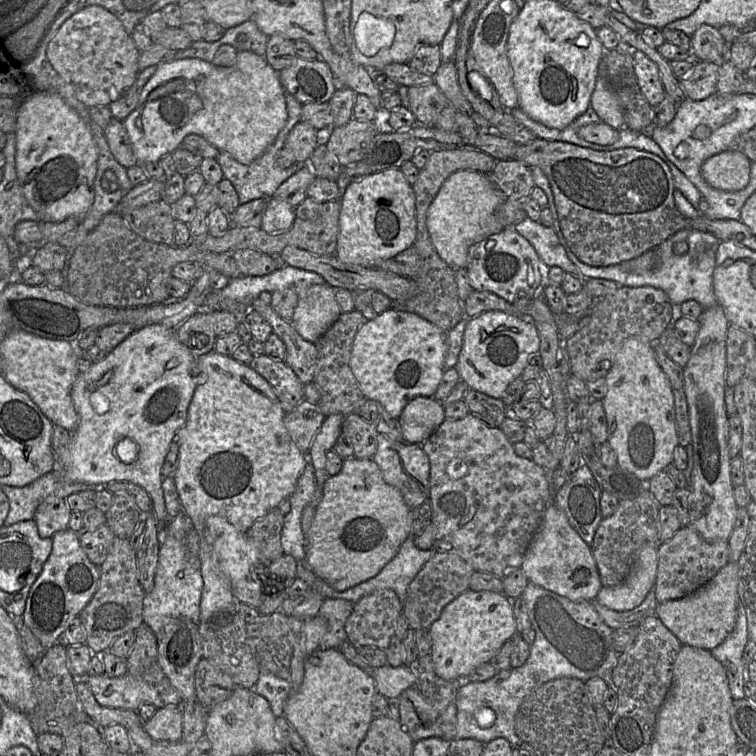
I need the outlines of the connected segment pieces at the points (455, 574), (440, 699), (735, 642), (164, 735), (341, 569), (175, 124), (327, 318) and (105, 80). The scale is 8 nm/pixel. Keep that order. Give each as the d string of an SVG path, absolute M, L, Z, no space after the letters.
M434 551L408 587L402 614L407 619L409 628L429 629L440 617L444 607L469 589L470 578L474 572L473 567L458 554Z
M437 676L437 690L430 698L425 697L416 685L401 693L398 697L399 722L414 742L429 737L438 737L449 742L456 739L456 697L462 685L462 680L463 679L454 679L447 681Z
M739 602L733 631L710 652L724 667L733 700L745 698L744 683L747 667L743 663L743 651L748 642L747 618L743 602Z
M172 704L158 708L142 727L156 741L177 742L182 738L182 708Z
M343 459L339 473L327 477L321 499L315 508L310 529L305 536L305 556L312 572L337 591L345 591L376 576L396 555L409 537L415 513L405 503L400 491L387 484L372 459Z
M251 51L238 52L235 64L229 67L216 66L211 62L196 58L173 59L170 62L154 66L157 66L157 69L142 88L137 106L122 121L132 145L133 154L137 161L136 165L142 165L148 162L157 162L165 155L172 154L172 152L182 144L183 138L190 133L194 133L205 138L219 151L228 152L239 163L249 165L274 142L278 133L284 128L286 124L287 109L284 98L285 89L281 84L278 72L268 64L265 58Z
M328 283L315 284L297 295L298 302L290 323L301 337L315 343L342 313L335 298L335 289Z
M88 6L71 16L47 46L48 60L88 108L109 106L133 85L140 53L120 20L102 6Z

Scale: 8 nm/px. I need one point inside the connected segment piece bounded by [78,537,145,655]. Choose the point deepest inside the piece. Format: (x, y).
(115, 608)

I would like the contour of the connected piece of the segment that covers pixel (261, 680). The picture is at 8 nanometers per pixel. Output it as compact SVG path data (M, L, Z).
M261 672L251 690L264 697L276 718L284 717L284 704L291 694L290 683L270 673Z

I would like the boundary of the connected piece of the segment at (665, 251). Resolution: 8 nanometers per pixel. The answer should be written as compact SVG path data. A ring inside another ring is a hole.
M531 167L531 173L535 186L541 188L547 197L547 206L552 215L553 230L555 231L560 244L564 247L568 258L579 269L583 277L612 280L619 286L652 286L663 290L674 306L679 306L687 300L696 300L704 309L718 304L714 294L713 273L716 266L717 246L720 240L718 240L714 235L696 229L683 229L677 231L654 248L658 258L658 264L653 269L643 273L631 273L625 270L622 264L610 265L606 267L594 267L587 265L579 260L570 250L561 232L557 209L554 203L553 193L548 178L539 167ZM680 242L687 242L688 250L683 254L675 254L673 252L674 246Z

